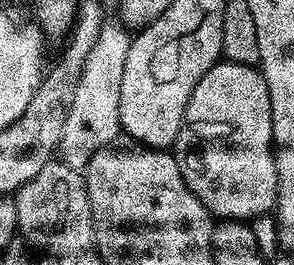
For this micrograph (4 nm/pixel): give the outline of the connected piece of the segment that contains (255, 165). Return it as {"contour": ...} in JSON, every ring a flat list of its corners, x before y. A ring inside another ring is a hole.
{"contour":[[217,62,214,67,206,73,194,86,194,90,188,99,188,105,184,111,184,121,180,127,180,132,176,136,174,145,175,151,179,153,178,163,180,165,180,174,184,178,184,183,192,191,193,197,201,205,204,204,213,212,228,222,248,222,251,216,260,216,264,211,273,207,276,198,276,154,272,143,272,103,268,100,268,81,264,79,261,69,251,64,233,64,231,62]]}

